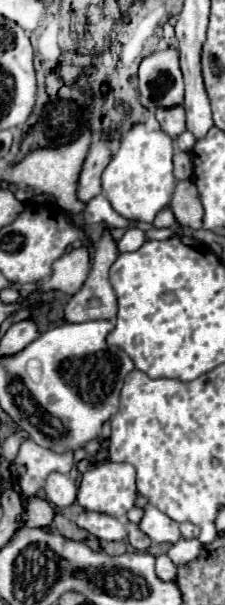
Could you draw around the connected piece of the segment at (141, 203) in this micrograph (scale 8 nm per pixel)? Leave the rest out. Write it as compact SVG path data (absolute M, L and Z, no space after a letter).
M134 125L122 139L120 149L102 173L102 189L118 215L128 221L152 223L156 213L170 207L174 193L172 175L174 141L164 131L148 131L146 125Z

